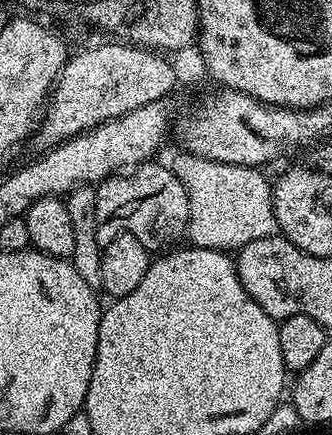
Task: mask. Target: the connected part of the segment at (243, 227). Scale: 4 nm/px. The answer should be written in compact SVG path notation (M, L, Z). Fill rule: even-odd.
M179 151L169 161L169 167L189 195L191 217L185 237L194 248L238 251L245 243L253 243L253 239L276 236L279 220L275 214L275 194L262 168L219 163L186 151Z

